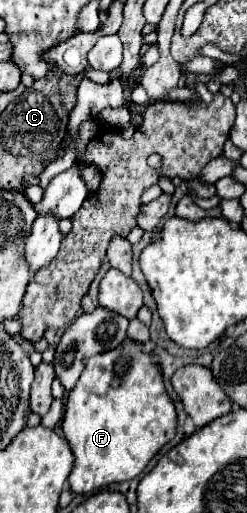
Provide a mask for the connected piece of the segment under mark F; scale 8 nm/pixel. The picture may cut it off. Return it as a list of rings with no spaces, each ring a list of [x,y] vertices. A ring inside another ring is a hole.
[[[128,340],[114,350],[96,354],[88,360],[74,390],[68,392],[60,428],[74,454],[74,468],[68,476],[70,492],[92,494],[108,484],[136,478],[152,460],[152,456],[174,438],[176,410],[170,396],[164,390],[162,374],[158,366],[152,362],[152,356],[142,352],[142,346],[138,342]]]

